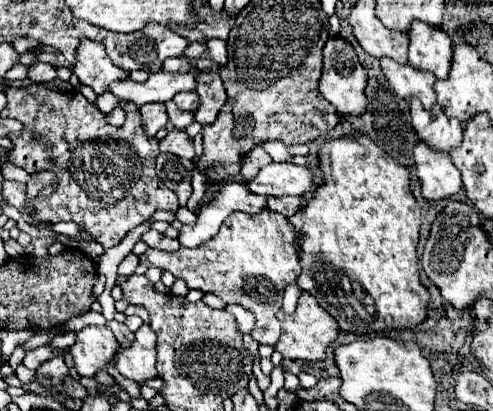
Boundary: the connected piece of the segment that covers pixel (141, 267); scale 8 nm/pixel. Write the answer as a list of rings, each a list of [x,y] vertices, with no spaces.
[[[263,209],[257,215],[233,213],[229,219],[225,219],[215,237],[195,249],[181,247],[175,253],[147,249],[139,257],[137,274],[145,274],[149,267],[159,267],[173,273],[177,279],[183,279],[189,289],[213,293],[225,304],[245,307],[257,319],[251,335],[261,345],[275,345],[279,339],[279,323],[275,317],[275,311],[279,311],[279,299],[285,285],[295,283],[295,279],[301,275],[295,241],[293,225],[275,211]]]

